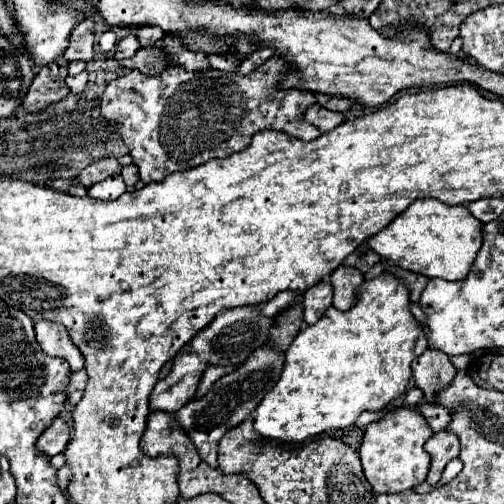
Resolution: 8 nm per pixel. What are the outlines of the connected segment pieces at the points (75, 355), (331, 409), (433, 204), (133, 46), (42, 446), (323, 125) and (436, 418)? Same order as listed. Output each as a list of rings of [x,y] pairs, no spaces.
[[[37,321],[35,323],[35,333],[37,333],[37,341],[39,341],[41,349],[47,355],[63,357],[69,363],[71,373],[83,369],[85,359],[83,359],[81,351],[67,337],[67,329],[63,325],[51,323],[51,321]]]
[[[389,273],[365,281],[355,307],[349,311],[329,307],[315,325],[299,331],[285,351],[277,385],[253,413],[253,429],[281,443],[301,443],[319,433],[345,429],[365,409],[383,409],[405,393],[411,361],[425,347],[427,335],[409,311],[409,289]]]
[[[417,199],[383,231],[373,235],[367,245],[401,269],[425,277],[457,281],[465,279],[477,251],[481,249],[481,221],[471,217],[463,205],[449,207],[437,199]]]
[[[127,33],[127,35],[123,35],[123,37],[119,39],[113,57],[115,57],[117,61],[123,61],[123,59],[127,59],[127,57],[133,57],[137,49],[139,49],[139,41],[137,41],[135,33]]]
[[[55,419],[43,433],[41,437],[37,439],[37,449],[41,453],[45,453],[47,457],[53,457],[57,453],[61,453],[61,449],[65,449],[69,441],[69,427],[63,419]]]
[[[313,103],[313,105],[307,107],[307,111],[305,111],[305,119],[307,119],[311,125],[319,127],[319,129],[325,133],[325,131],[335,129],[335,127],[343,121],[343,115],[341,115],[341,113],[335,113],[335,111],[329,111],[329,109],[325,109],[325,107]]]
[[[421,403],[417,407],[417,411],[427,419],[427,423],[431,425],[433,431],[441,431],[447,425],[449,419],[449,411],[445,407],[435,407],[431,403]]]

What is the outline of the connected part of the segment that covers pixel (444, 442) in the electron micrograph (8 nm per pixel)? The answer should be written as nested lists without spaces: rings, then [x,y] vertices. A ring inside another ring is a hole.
[[[435,433],[427,443],[425,443],[427,453],[431,455],[431,469],[427,475],[427,483],[437,483],[441,479],[441,473],[445,465],[459,457],[459,439],[453,433]]]

